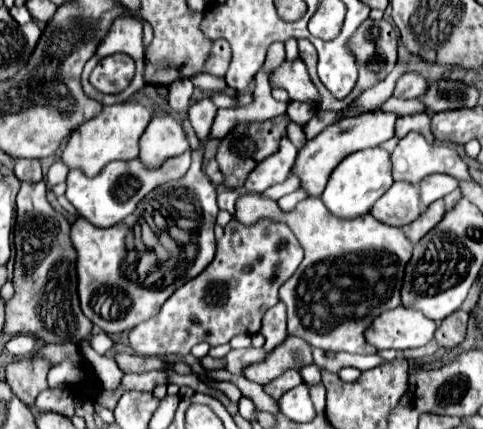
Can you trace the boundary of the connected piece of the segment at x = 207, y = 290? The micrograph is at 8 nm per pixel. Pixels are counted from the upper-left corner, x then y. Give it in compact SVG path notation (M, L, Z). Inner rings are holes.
M233 218L225 226L225 234L217 242L217 254L213 262L205 268L205 272L201 272L199 276L195 276L193 280L177 288L173 296L161 306L155 318L141 322L137 328L129 332L131 348L139 356L171 356L171 354L187 356L191 348L199 342L219 346L219 344L227 344L235 334L243 334L243 332L257 334L261 328L263 314L273 304L279 302L277 292L281 284L297 270L301 260L303 260L301 246L297 244L297 238L293 236L293 232L285 228L285 224L265 218L265 220L259 220L255 226L245 228L239 220Z

